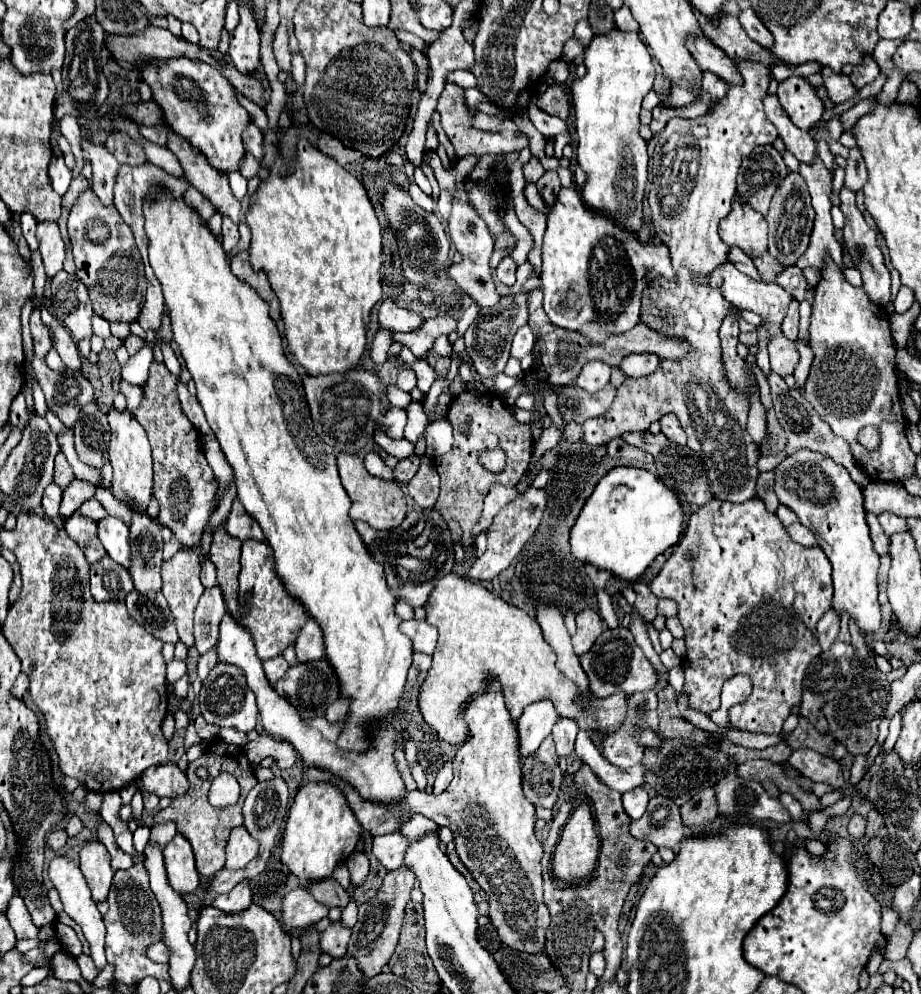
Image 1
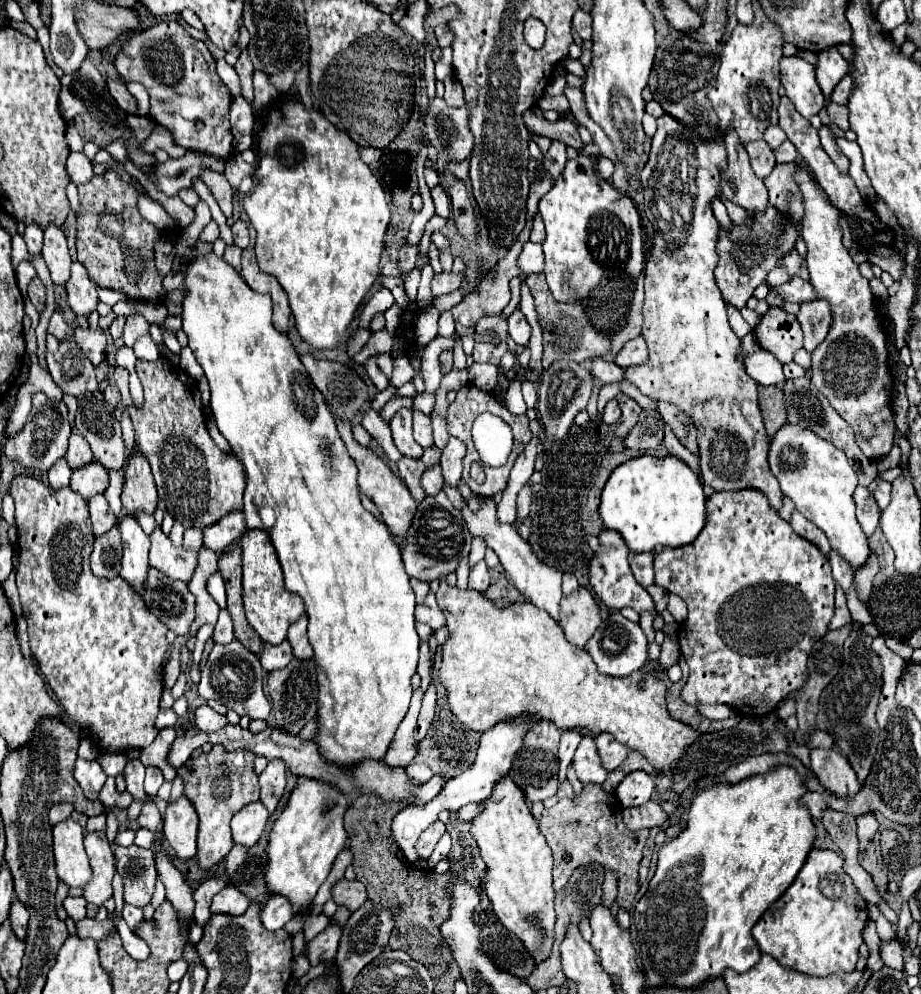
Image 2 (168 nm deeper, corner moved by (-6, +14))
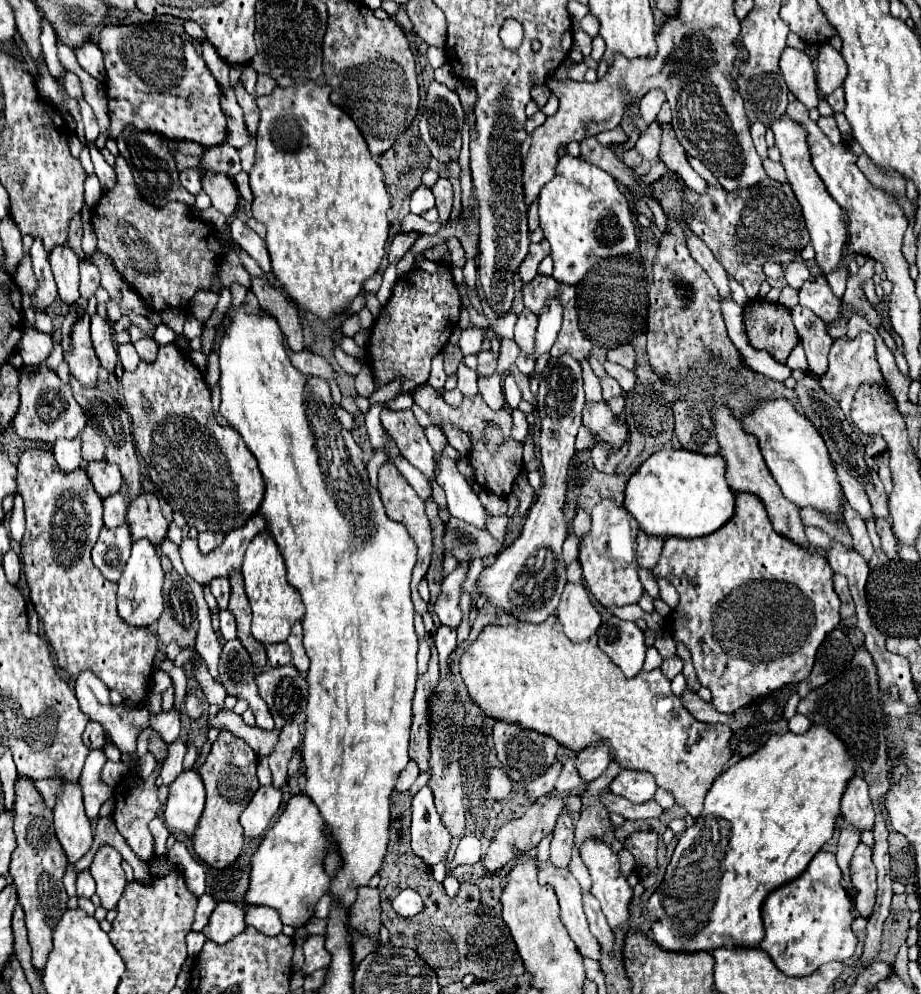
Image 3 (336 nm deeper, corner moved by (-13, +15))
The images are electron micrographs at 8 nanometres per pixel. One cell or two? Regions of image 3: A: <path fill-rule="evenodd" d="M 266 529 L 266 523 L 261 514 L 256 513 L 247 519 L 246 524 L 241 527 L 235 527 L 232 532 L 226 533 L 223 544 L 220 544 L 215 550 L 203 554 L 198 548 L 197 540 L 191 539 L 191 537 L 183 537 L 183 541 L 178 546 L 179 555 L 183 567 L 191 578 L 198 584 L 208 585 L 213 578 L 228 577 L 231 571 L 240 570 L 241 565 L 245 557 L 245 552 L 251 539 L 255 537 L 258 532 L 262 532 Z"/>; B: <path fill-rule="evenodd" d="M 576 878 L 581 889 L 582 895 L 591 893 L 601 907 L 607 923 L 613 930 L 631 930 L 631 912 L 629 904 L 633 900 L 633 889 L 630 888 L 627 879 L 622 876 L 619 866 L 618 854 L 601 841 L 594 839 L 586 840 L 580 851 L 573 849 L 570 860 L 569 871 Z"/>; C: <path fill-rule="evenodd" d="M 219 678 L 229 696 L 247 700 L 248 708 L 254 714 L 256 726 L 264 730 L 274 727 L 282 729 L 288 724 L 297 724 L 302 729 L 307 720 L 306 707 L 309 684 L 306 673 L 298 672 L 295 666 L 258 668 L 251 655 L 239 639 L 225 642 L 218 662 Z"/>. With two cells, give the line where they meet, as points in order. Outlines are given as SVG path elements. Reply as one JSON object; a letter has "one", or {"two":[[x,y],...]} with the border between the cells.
{"A":"one","B":{"two":[[579,851],[579,857],[589,874],[591,882],[590,892]]},"C":{"two":[[262,669],[255,682],[259,695],[266,703],[275,726]]}}

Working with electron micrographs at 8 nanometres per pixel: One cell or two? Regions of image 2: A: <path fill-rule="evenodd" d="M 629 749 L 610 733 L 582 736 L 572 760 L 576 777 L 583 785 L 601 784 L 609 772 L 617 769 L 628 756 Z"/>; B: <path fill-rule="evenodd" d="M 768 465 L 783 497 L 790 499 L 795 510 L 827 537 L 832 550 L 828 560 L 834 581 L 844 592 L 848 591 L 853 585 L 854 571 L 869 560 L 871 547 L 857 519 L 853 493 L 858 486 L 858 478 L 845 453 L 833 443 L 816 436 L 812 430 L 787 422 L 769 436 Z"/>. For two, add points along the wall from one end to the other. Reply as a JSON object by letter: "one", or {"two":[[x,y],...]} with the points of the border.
{"A":{"two":[[593,737],[600,762],[609,771]]},"B":{"two":[[832,551],[834,549],[853,571]]}}

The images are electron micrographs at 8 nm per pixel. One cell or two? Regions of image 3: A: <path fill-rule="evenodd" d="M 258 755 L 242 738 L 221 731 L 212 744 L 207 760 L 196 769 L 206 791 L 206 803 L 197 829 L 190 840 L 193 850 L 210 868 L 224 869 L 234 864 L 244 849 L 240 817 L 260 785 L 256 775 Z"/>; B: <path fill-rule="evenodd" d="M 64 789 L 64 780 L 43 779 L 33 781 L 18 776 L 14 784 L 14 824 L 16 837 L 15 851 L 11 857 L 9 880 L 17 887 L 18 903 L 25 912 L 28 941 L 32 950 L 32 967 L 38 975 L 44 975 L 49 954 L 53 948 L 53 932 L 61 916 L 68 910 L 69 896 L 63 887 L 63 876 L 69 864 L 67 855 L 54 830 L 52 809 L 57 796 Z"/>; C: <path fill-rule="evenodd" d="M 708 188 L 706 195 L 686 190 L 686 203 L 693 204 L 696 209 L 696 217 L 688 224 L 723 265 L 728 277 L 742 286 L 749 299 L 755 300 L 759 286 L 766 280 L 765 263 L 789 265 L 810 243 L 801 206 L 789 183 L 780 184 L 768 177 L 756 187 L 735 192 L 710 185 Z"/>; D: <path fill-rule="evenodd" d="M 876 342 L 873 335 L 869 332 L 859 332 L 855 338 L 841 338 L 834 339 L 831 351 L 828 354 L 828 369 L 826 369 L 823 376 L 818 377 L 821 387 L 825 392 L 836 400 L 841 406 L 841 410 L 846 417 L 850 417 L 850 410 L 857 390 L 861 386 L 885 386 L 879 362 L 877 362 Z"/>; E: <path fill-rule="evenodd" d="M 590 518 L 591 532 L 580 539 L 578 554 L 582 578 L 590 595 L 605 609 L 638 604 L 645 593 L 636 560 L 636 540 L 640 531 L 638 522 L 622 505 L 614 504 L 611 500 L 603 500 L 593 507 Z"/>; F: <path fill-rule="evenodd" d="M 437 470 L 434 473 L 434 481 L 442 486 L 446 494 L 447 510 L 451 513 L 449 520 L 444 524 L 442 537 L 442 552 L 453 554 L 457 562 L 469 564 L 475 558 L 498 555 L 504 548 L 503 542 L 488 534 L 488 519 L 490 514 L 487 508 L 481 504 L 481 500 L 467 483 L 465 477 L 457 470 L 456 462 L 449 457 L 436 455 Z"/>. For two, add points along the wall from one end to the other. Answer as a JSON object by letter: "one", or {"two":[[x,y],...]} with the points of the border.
{"A":"one","B":{"two":[[34,781],[34,785],[40,793],[42,800],[51,809]]},"C":"one","D":"one","E":"one","F":{"two":[[451,515],[463,519],[479,530],[487,532]]}}

